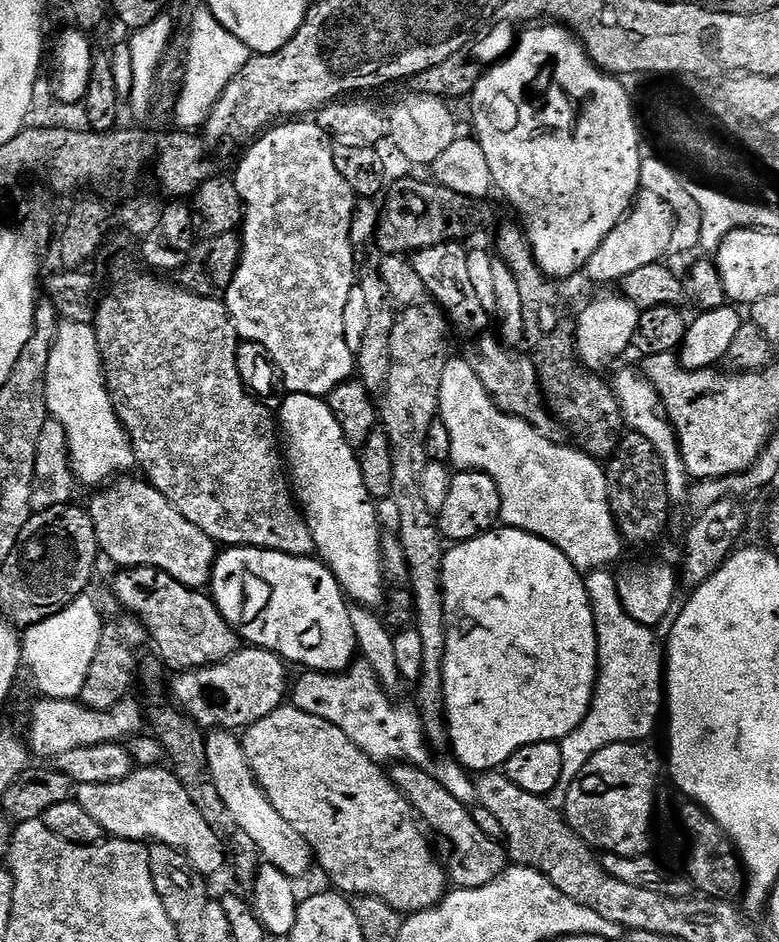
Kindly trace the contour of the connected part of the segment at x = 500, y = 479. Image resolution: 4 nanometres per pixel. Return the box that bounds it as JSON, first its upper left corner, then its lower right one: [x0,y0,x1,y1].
[438,359,626,574]

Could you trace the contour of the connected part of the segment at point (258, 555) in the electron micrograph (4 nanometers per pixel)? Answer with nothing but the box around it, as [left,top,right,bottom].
[210,546,358,674]

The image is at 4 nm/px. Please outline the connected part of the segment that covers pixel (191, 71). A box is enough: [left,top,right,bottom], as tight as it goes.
[176,6,250,130]

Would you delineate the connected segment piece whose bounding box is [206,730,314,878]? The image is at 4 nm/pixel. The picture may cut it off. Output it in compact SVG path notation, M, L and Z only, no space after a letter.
M212 730L207 733L206 739L206 754L210 758L214 786L218 786L218 795L222 797L222 802L226 802L226 810L234 814L234 822L238 822L238 826L250 834L254 846L267 863L293 878L306 875L314 868L312 848L306 838L302 838L302 834L298 834L298 830L294 830L294 826L290 826L290 822L286 822L286 818L274 810L270 798L266 798L246 758L241 737L232 730Z

